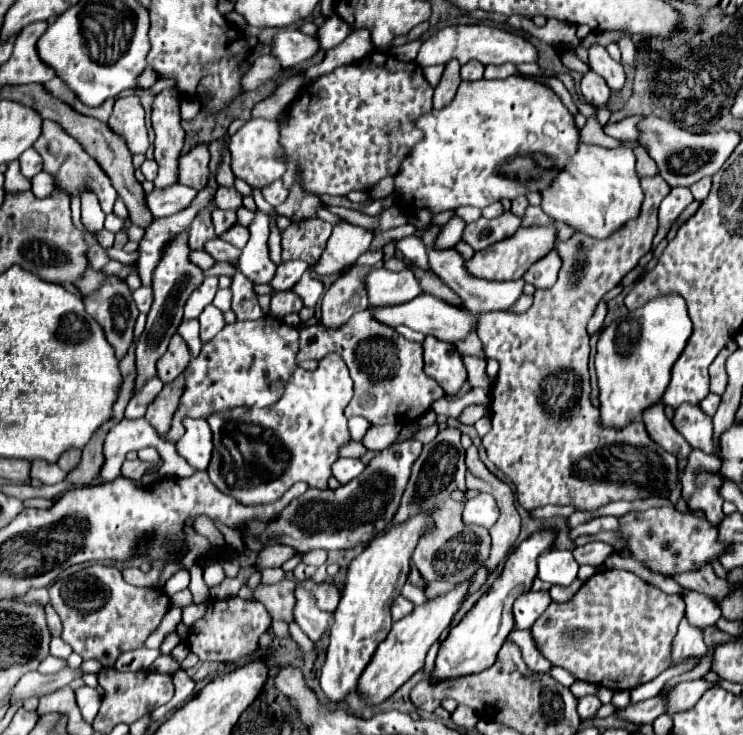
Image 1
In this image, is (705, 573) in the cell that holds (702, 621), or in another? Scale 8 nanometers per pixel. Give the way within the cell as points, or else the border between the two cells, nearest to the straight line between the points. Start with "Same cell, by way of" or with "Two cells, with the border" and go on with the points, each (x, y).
Two cells, with the border (683, 588), (699, 591), (700, 593), (709, 595), (710, 597), (713, 597), (714, 599), (717, 599), (719, 602), (721, 602)

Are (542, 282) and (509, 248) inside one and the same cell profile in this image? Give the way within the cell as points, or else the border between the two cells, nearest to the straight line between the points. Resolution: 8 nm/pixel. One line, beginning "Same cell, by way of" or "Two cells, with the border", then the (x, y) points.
Two cells, with the border (523, 278), (526, 271), (529, 271), (536, 261), (548, 255), (556, 247)

